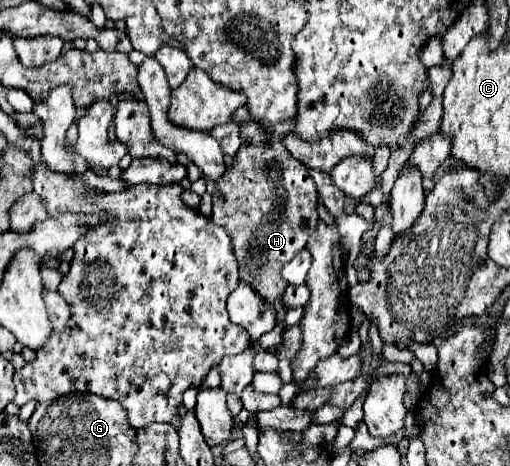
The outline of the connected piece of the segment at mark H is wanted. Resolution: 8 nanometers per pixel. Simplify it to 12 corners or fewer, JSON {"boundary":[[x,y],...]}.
{"boundary":[[240,123],[212,221],[276,307],[316,229],[316,185],[282,137]]}

